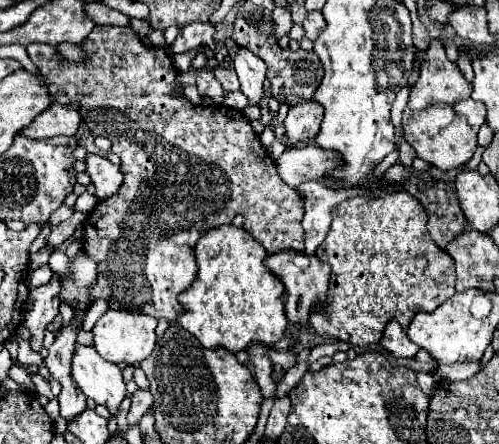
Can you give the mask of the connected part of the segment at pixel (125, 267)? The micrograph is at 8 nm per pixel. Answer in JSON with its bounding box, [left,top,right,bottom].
[27,26,305,322]

